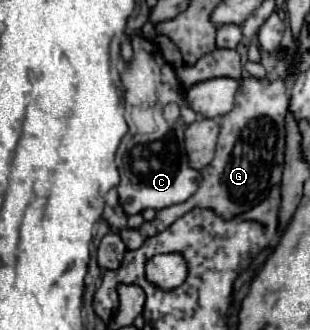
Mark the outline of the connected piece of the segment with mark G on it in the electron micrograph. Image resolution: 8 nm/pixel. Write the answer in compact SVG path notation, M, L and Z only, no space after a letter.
M243 78L239 92L235 96L235 108L223 116L217 152L209 166L201 170L203 182L199 190L181 204L167 206L157 212L155 220L143 222L139 228L123 228L121 238L127 248L141 248L141 240L161 228L169 228L173 220L181 218L191 208L211 208L221 218L239 216L249 208L261 204L271 188L281 182L281 172L285 164L285 140L287 140L287 82L285 78L267 82L259 78Z

